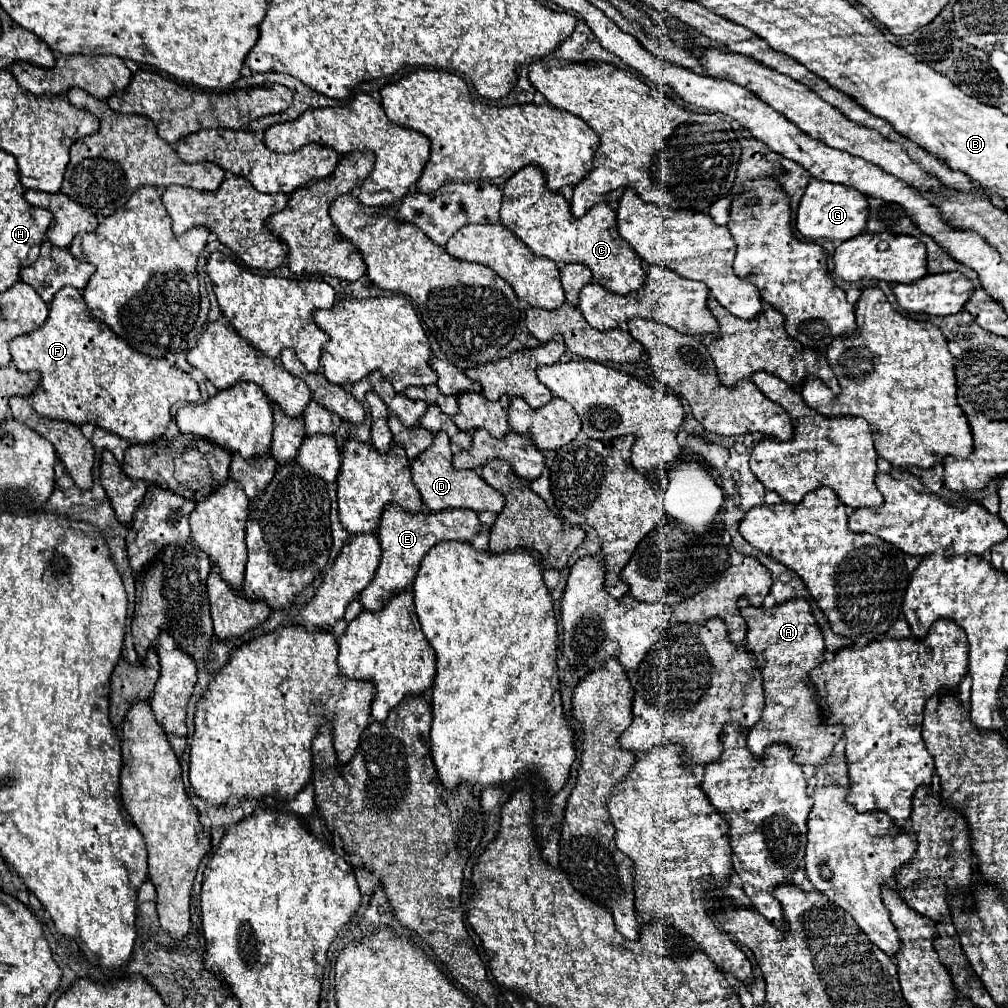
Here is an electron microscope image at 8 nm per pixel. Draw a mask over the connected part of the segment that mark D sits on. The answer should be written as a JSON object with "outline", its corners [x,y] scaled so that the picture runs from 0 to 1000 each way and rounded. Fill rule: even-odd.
{"outline":[[[436,429],[432,433],[432,438],[414,454],[408,458],[408,472],[410,480],[414,482],[420,500],[424,502],[426,508],[438,508],[443,504],[465,504],[469,508],[489,508],[495,510],[501,496],[499,490],[485,484],[477,472],[473,472],[469,466],[451,466],[447,462],[449,446],[445,440],[445,435],[441,429]]]}

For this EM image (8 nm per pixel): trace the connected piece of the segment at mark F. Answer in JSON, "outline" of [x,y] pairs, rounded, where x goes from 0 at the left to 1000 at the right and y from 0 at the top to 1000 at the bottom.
{"outline":[[[64,284],[55,292],[49,302],[49,315],[41,325],[33,327],[31,331],[13,335],[9,345],[13,359],[21,369],[37,367],[41,371],[41,381],[31,393],[31,403],[37,411],[59,419],[70,419],[74,423],[90,419],[96,425],[102,425],[134,440],[150,440],[164,431],[170,417],[168,407],[172,401],[197,399],[197,383],[189,377],[188,371],[180,369],[178,365],[170,365],[166,357],[152,357],[140,353],[136,347],[128,345],[118,333],[114,333],[106,323],[98,323],[98,319],[86,310],[80,290],[72,284]]]}

